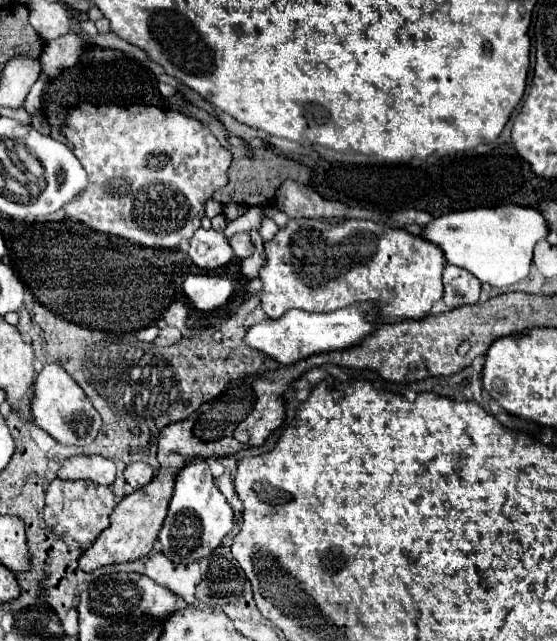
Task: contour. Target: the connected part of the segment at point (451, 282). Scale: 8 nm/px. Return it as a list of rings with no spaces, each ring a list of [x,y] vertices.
[[[446,264],[442,274],[444,284],[444,298],[448,310],[464,306],[464,304],[476,304],[480,298],[480,280],[472,274],[468,274],[464,268]]]

